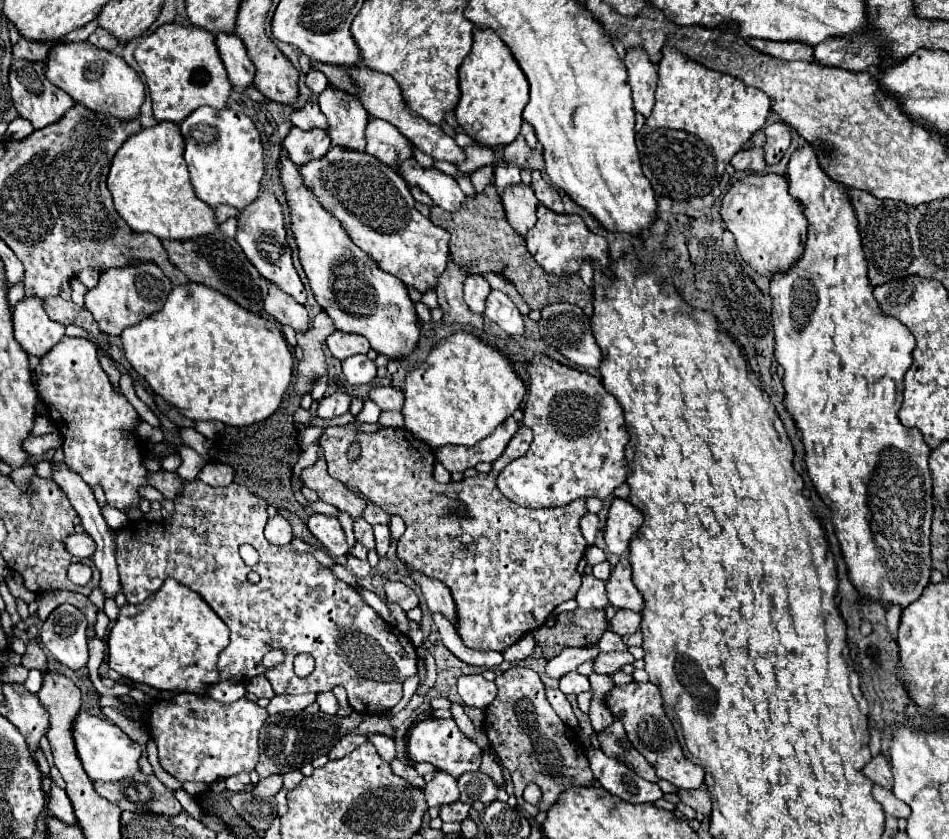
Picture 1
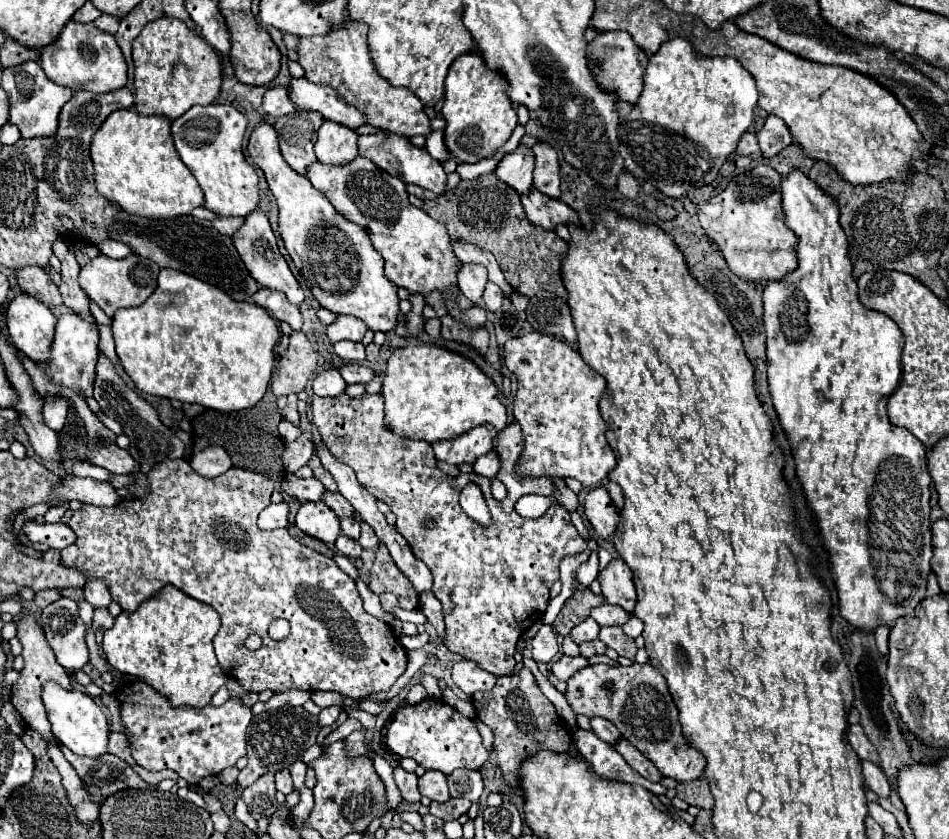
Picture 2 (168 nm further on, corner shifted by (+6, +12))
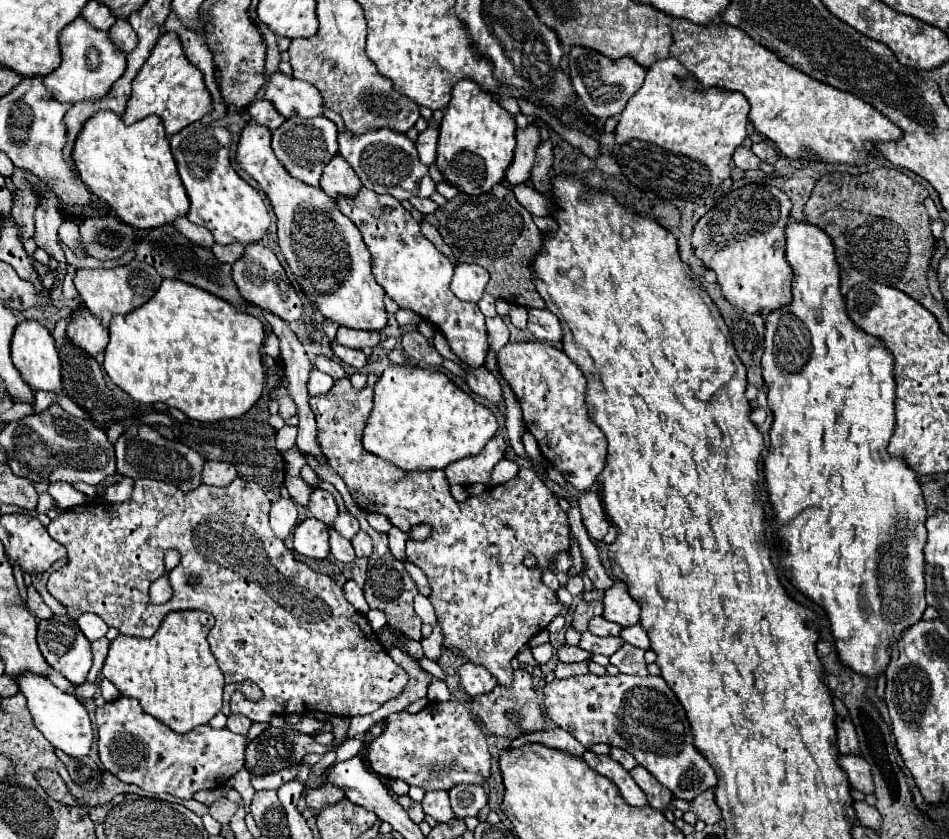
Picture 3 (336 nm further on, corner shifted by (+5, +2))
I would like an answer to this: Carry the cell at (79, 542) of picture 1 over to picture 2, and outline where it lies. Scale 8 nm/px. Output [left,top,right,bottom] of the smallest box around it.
[22,519,74,551]

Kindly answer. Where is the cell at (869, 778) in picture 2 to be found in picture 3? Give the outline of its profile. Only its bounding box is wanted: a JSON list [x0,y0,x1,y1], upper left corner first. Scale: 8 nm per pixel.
[839,755,875,795]

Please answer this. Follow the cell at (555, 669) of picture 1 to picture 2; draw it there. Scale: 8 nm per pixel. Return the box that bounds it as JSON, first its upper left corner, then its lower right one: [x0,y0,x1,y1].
[570,617,600,643]

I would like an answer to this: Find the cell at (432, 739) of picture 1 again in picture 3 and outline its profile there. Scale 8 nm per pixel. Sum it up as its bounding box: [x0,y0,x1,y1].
[367,703,491,791]

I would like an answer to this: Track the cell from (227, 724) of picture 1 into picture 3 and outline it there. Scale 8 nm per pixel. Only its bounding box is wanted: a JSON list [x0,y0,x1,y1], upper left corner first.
[95,697,247,799]

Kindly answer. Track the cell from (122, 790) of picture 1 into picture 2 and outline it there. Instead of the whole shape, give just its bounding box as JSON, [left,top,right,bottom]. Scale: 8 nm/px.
[62,747,176,797]

